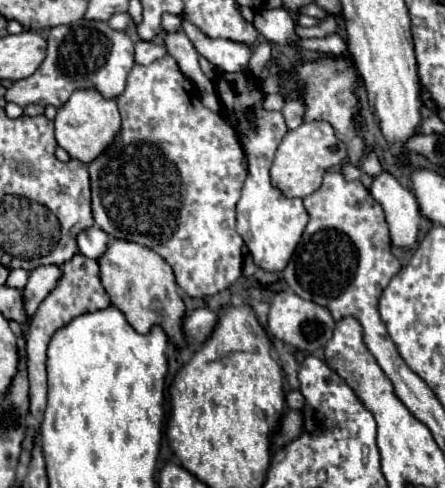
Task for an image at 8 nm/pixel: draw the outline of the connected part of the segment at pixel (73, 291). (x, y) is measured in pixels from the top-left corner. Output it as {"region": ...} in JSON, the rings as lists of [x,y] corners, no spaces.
{"region":[[[76,253],[68,263],[62,265],[62,279],[56,285],[56,289],[42,301],[38,307],[34,319],[28,323],[28,335],[26,335],[26,369],[28,369],[28,383],[30,383],[30,413],[36,417],[36,421],[42,421],[44,409],[46,409],[46,367],[44,367],[44,355],[46,347],[58,331],[58,327],[66,327],[70,319],[76,319],[78,315],[84,315],[86,311],[102,311],[102,307],[110,307],[110,299],[102,287],[100,281],[100,269],[94,259],[88,259],[80,253]]]}

